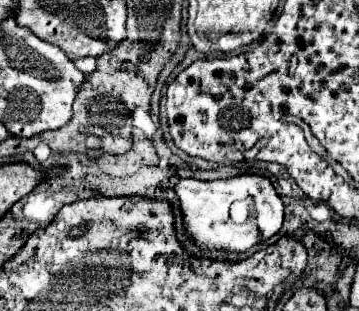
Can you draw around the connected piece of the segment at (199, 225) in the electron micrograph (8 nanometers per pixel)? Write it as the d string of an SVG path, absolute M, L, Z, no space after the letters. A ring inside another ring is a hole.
M244 174L228 180L214 180L214 182L202 182L192 178L182 178L176 182L174 192L180 198L180 210L184 214L186 230L196 240L196 244L204 250L212 248L224 248L232 252L246 252L254 244L268 240L282 228L284 220L284 206L280 196L276 194L272 182L264 176L256 174ZM252 198L258 206L258 224L236 224L230 218L230 206L236 200Z

